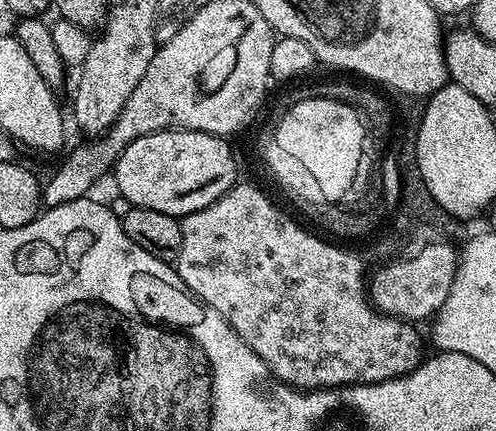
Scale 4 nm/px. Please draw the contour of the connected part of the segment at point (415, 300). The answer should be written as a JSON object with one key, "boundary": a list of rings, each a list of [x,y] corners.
{"boundary":[[[436,245],[436,249],[424,249],[424,253],[416,257],[416,261],[392,265],[392,269],[384,269],[380,277],[370,277],[370,300],[387,317],[397,317],[413,323],[424,320],[427,322],[435,318],[436,313],[446,303],[450,289],[454,287],[457,266],[456,245],[450,249],[444,249],[444,245]]]}

